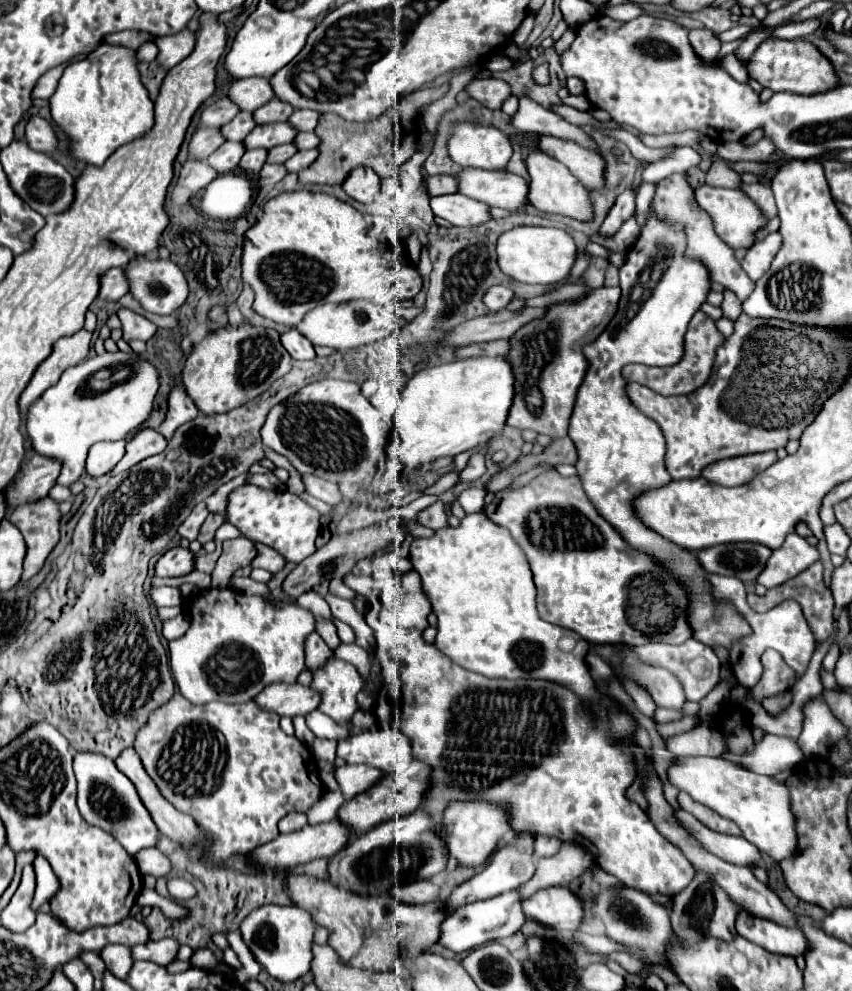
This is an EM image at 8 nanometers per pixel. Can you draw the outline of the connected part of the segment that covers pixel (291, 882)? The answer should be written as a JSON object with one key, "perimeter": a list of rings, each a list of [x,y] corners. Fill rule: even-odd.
{"perimeter":[[[289,872],[285,876],[285,890],[295,906],[307,910],[311,918],[315,918],[317,926],[329,930],[329,946],[341,956],[345,964],[375,972],[395,968],[395,946],[401,942],[405,942],[405,950],[413,956],[433,946],[439,940],[443,918],[451,916],[453,912],[445,900],[404,904],[391,898],[389,894],[379,898],[363,898],[361,894],[347,894],[347,890],[339,890],[339,886],[331,886],[331,882],[327,880],[295,872]]]}

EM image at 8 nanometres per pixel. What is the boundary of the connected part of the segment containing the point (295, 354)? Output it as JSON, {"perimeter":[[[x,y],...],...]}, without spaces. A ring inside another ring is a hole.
{"perimeter":[[[297,330],[283,332],[281,342],[283,342],[285,350],[291,354],[293,360],[311,360],[311,358],[315,358],[313,344],[305,336],[301,336]]]}

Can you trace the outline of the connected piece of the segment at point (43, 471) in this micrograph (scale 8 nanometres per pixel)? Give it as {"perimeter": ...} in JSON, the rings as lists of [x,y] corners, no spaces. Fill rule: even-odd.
{"perimeter":[[[33,454],[25,460],[25,468],[19,480],[11,482],[7,488],[7,504],[9,508],[31,502],[33,498],[43,498],[55,486],[55,478],[61,472],[61,462],[55,458],[47,458],[43,454]]]}

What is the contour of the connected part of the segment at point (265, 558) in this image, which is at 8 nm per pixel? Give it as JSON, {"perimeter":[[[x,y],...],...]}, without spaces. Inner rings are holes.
{"perimeter":[[[255,542],[255,548],[257,548],[257,558],[253,560],[253,568],[265,568],[265,570],[269,570],[271,574],[275,574],[275,572],[279,572],[279,570],[283,570],[283,566],[285,566],[285,558],[277,552],[277,550],[273,550],[273,548],[269,548],[269,546],[265,546],[265,544],[261,544],[261,542]]]}

